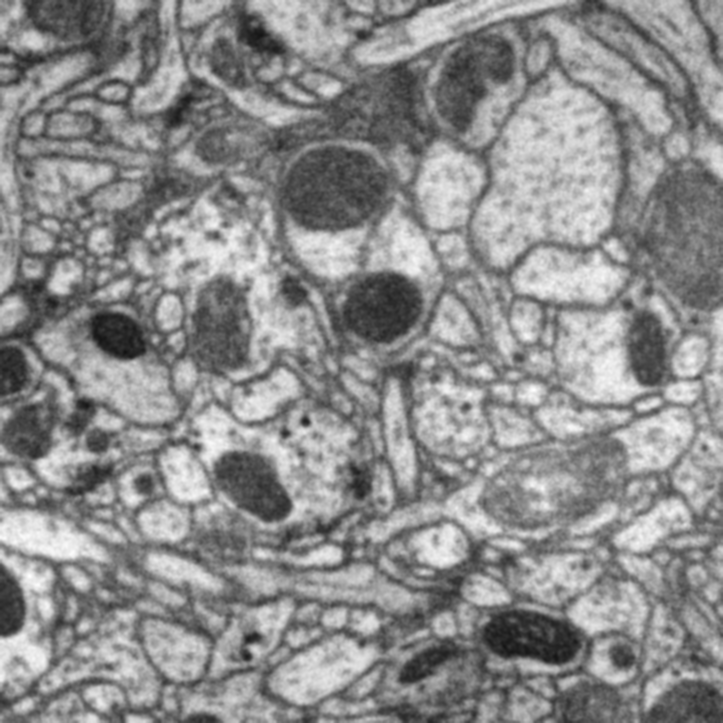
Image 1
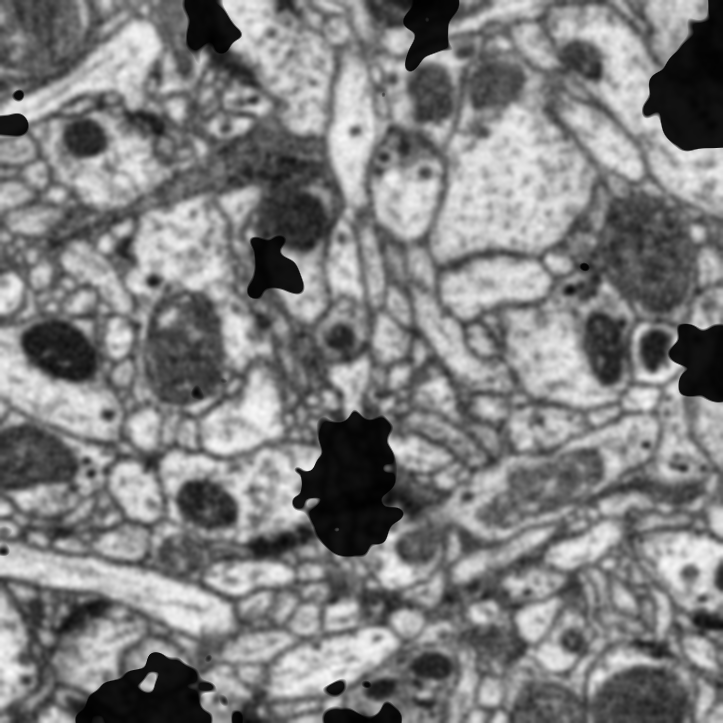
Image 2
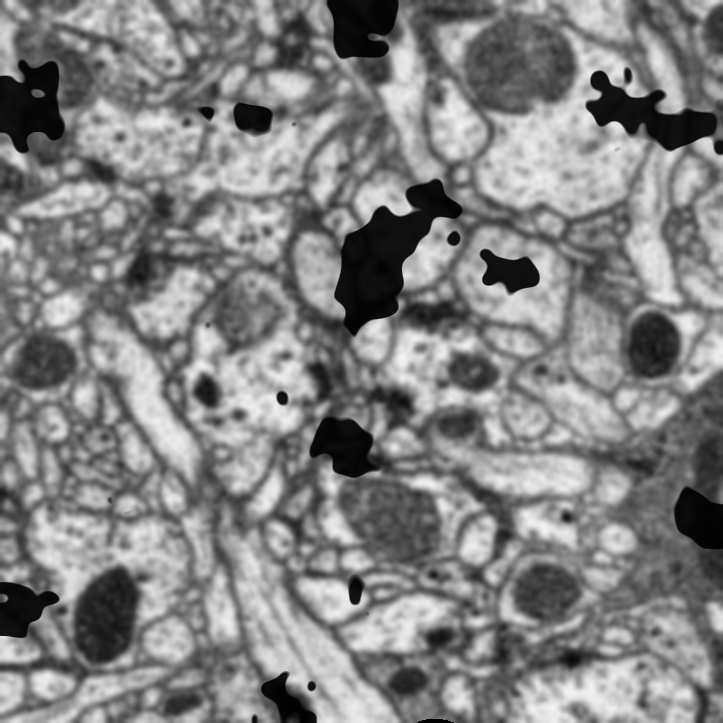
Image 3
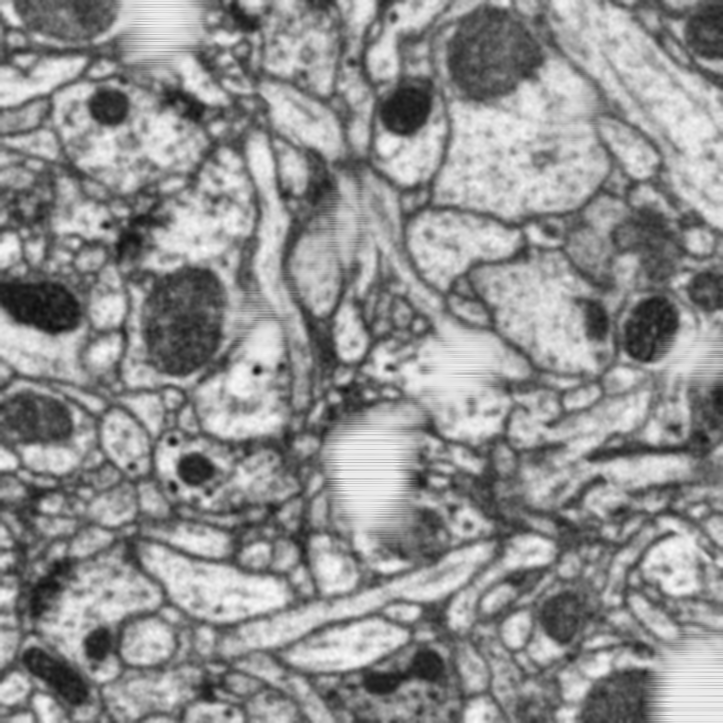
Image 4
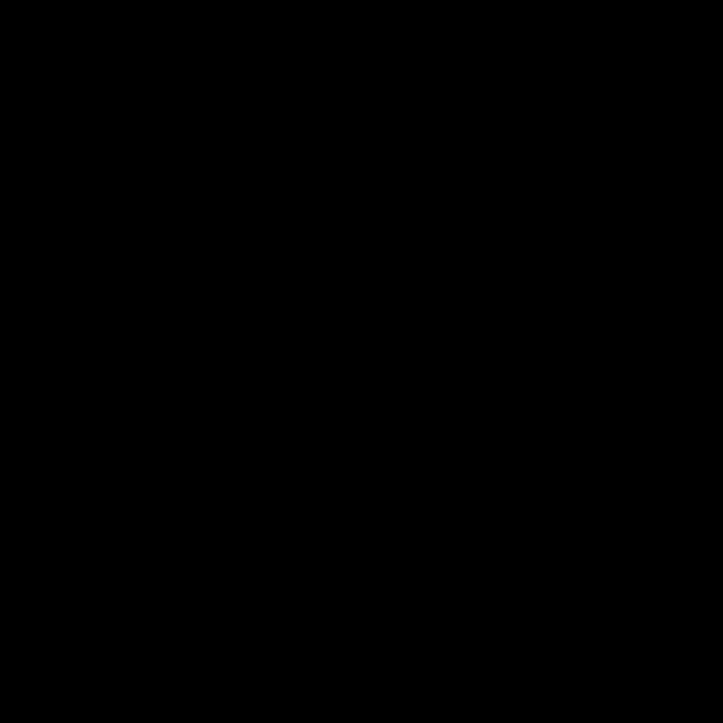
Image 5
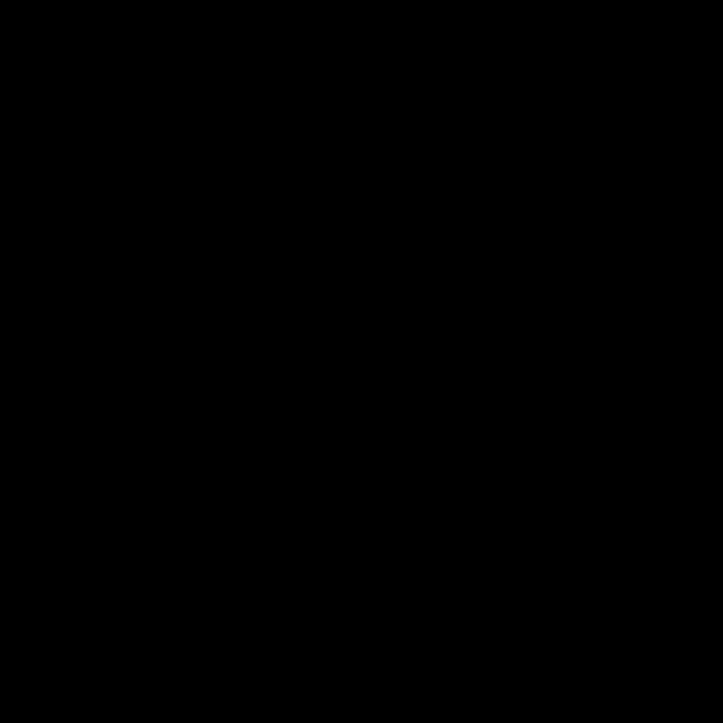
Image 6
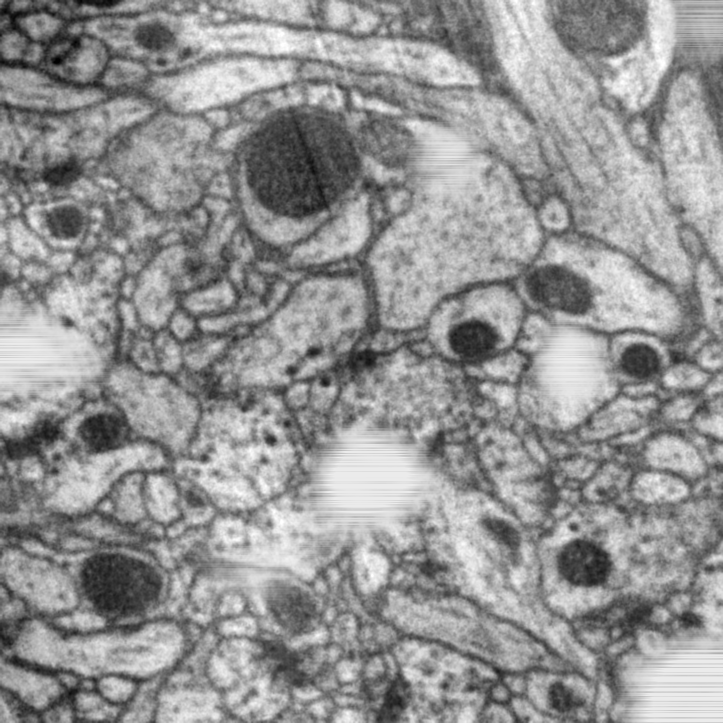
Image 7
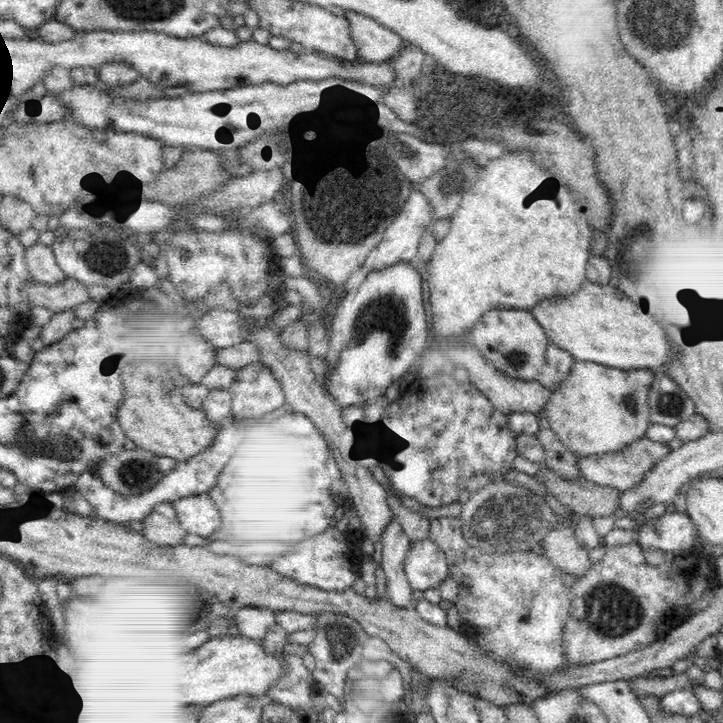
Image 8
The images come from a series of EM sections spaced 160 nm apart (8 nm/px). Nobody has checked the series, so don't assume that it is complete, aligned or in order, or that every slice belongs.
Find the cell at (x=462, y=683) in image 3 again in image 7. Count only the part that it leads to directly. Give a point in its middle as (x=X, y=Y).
(x=498, y=721)

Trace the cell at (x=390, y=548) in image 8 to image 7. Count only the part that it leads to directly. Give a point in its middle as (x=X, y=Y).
(x=371, y=568)

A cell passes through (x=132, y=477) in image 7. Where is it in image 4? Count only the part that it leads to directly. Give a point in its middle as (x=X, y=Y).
(x=115, y=508)

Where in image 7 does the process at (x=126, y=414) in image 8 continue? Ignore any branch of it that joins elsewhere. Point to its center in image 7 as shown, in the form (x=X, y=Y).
(x=155, y=406)

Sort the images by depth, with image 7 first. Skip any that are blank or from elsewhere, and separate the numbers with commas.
7, 8, 1, 2, 4, 3

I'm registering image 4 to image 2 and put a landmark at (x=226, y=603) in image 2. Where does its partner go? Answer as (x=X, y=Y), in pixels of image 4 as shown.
(x=207, y=571)

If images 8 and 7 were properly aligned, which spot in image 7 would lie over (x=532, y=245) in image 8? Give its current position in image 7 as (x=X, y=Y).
(x=493, y=223)

